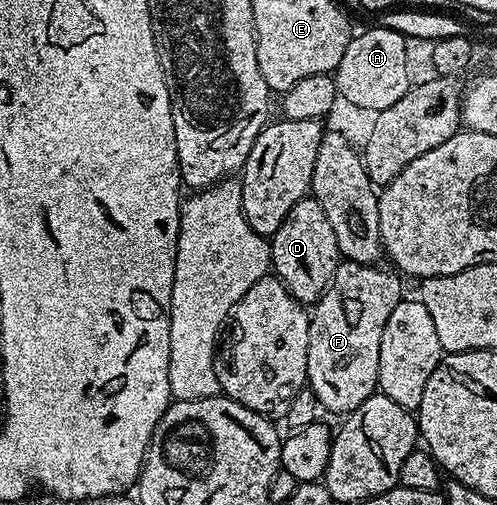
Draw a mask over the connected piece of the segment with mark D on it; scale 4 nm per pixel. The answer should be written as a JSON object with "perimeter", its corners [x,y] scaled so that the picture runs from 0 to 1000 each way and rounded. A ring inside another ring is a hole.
{"perimeter":[[[614,392],[575,424],[575,440],[543,469],[547,485],[545,537],[584,574],[584,582],[602,602],[634,604],[646,582],[660,572],[660,560],[672,550],[676,529],[686,519],[680,495],[680,471],[664,455],[664,440],[640,400]]]}

